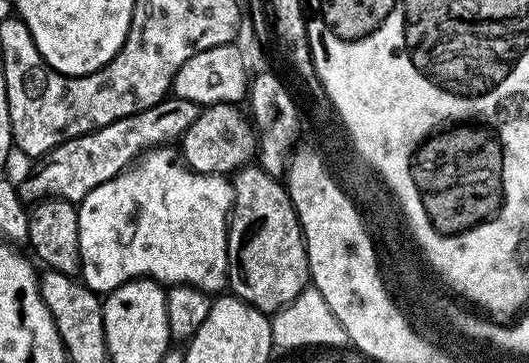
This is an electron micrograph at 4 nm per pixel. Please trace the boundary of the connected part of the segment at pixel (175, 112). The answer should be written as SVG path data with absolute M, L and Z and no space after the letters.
M167 95L155 107L147 107L135 115L127 115L115 123L107 123L107 127L96 129L94 133L84 133L75 139L67 139L55 148L43 154L37 165L29 173L25 182L20 182L21 200L36 203L47 197L58 197L64 201L79 203L99 183L107 183L107 179L115 179L123 170L129 168L142 153L150 149L168 146L176 142L195 123L202 106L195 101L179 99Z

